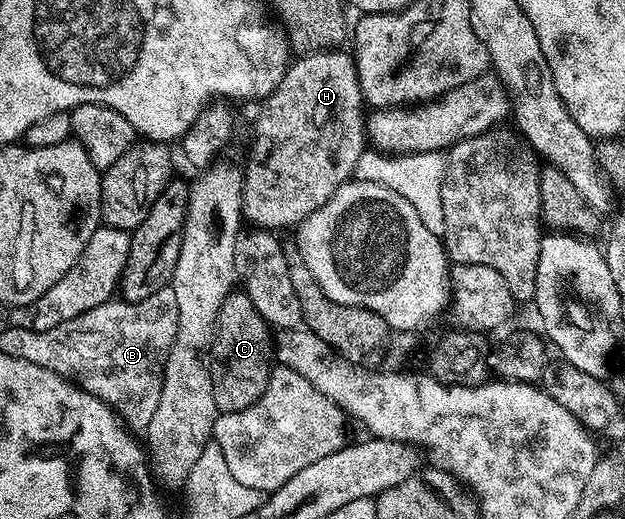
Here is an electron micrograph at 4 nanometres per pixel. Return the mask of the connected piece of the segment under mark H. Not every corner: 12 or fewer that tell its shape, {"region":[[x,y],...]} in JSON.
{"region":[[349,51],[299,55],[259,107],[251,225],[297,226],[368,144]]}

